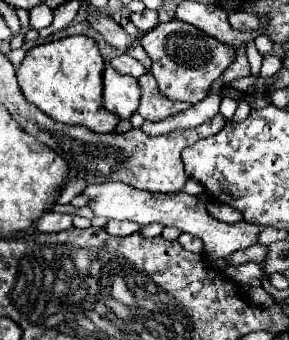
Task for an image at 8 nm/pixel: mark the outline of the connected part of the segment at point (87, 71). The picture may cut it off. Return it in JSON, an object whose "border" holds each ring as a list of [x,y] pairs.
{"border":[[[65,37],[27,51],[17,69],[23,97],[59,123],[85,125],[95,133],[111,133],[119,123],[117,115],[103,109],[103,69],[105,61],[91,37]]]}

